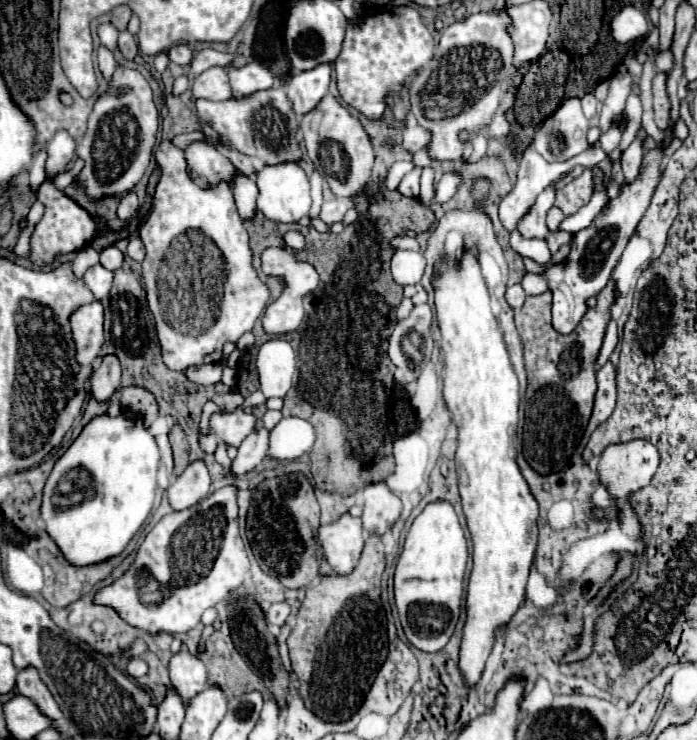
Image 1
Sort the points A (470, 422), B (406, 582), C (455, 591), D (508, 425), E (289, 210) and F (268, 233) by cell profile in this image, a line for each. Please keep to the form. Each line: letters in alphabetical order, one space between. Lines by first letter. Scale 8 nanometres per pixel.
A D
B C
E
F

